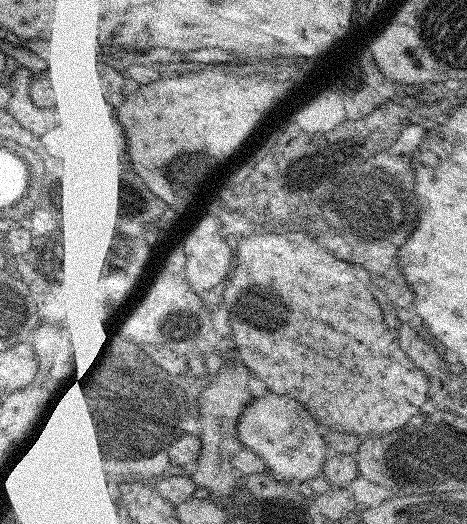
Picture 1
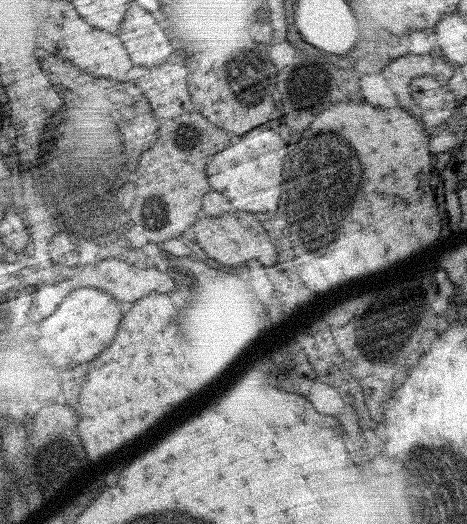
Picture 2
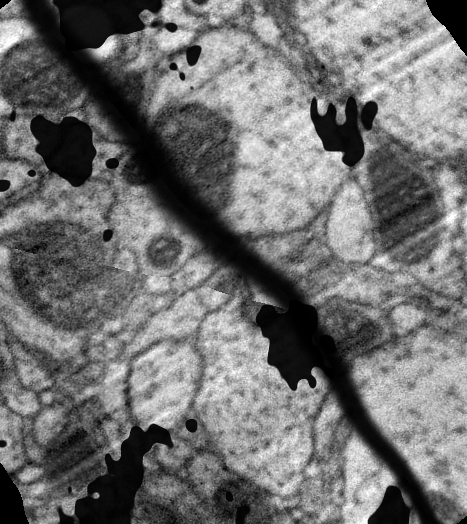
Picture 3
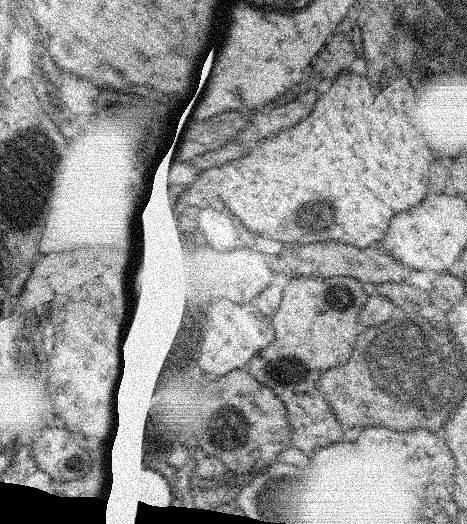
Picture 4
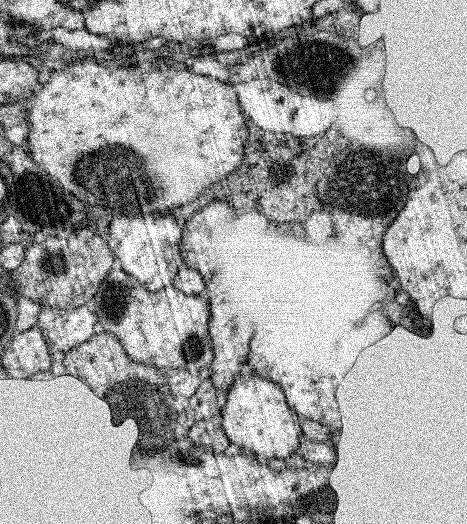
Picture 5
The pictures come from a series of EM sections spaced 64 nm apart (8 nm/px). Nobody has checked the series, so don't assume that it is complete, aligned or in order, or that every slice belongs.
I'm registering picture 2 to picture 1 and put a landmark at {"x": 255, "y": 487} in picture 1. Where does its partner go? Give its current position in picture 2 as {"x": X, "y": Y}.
{"x": 22, "y": 304}

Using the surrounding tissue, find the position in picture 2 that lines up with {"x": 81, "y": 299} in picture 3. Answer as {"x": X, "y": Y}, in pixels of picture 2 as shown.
{"x": 83, "y": 201}

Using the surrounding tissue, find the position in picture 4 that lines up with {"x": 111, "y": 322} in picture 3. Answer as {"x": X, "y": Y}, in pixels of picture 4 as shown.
{"x": 434, "y": 308}

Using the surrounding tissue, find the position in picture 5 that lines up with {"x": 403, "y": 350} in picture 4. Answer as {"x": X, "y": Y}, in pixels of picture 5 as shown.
{"x": 147, "y": 410}

